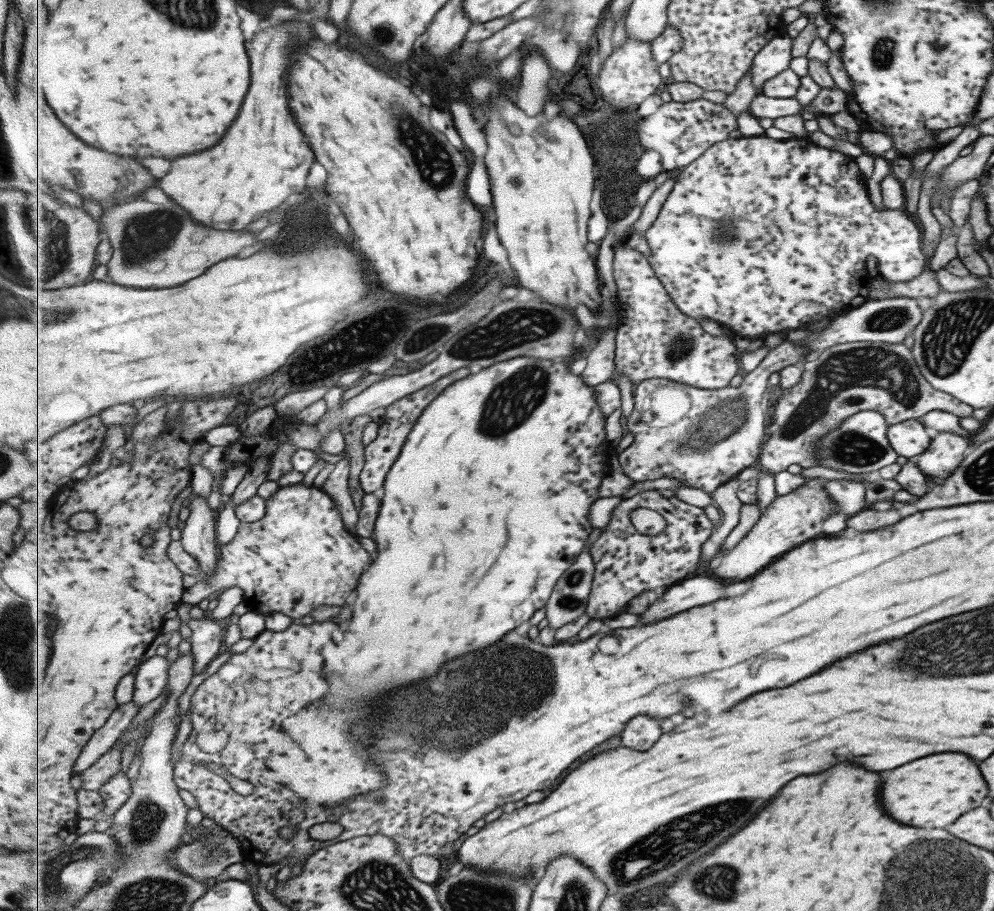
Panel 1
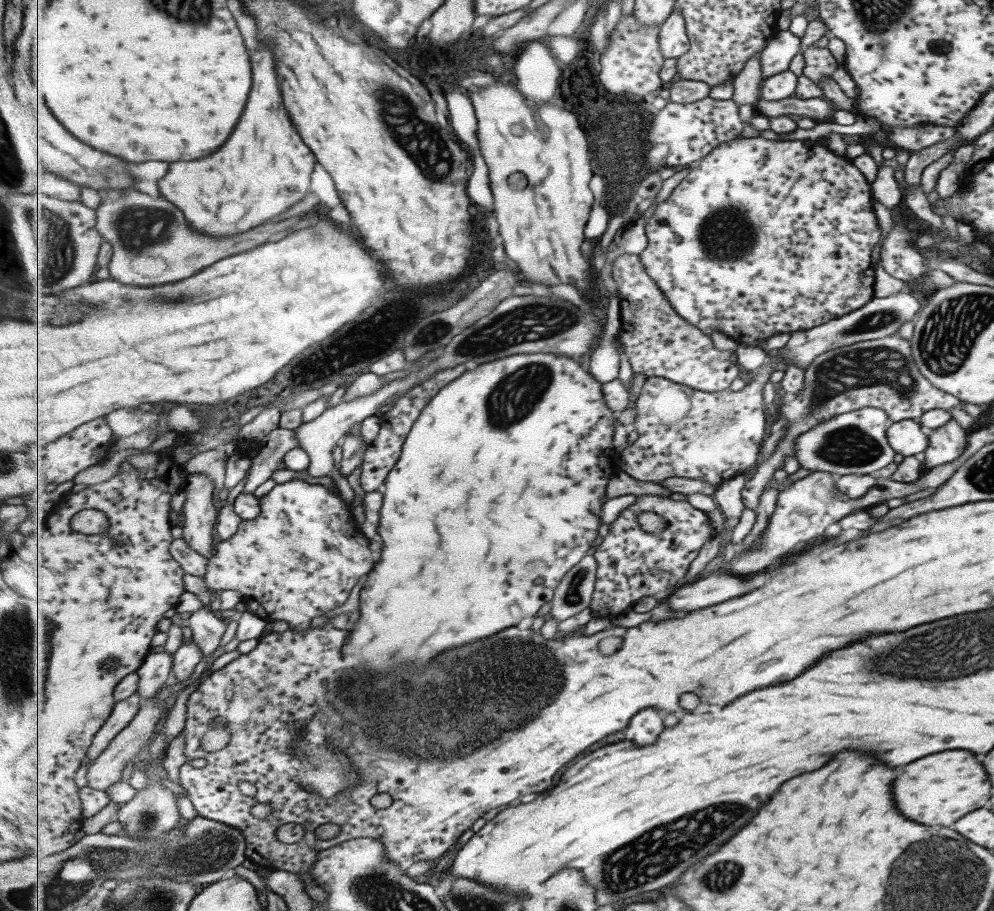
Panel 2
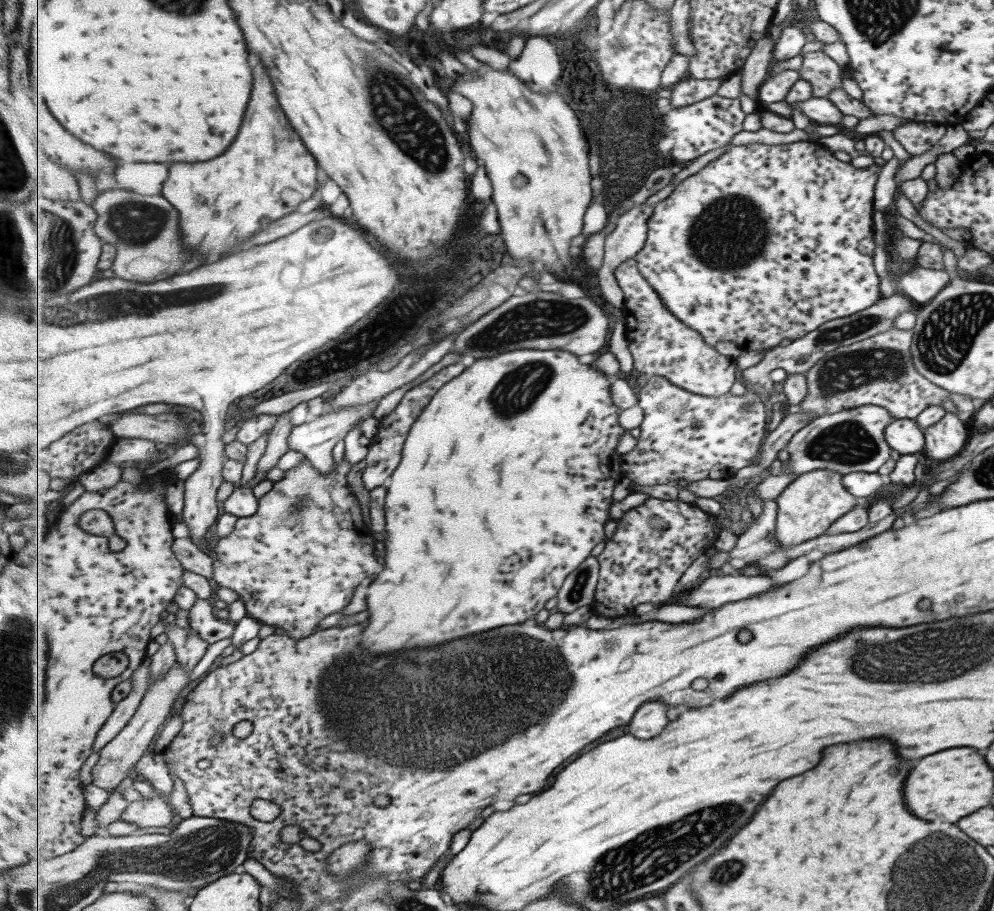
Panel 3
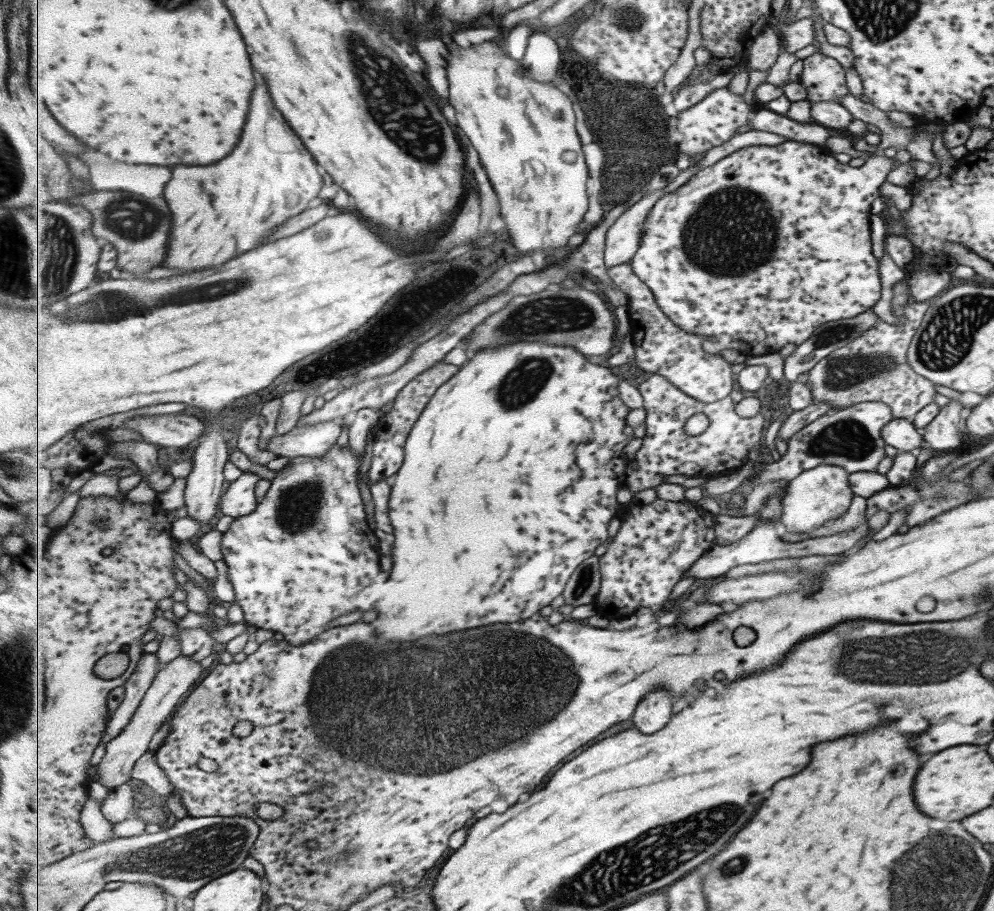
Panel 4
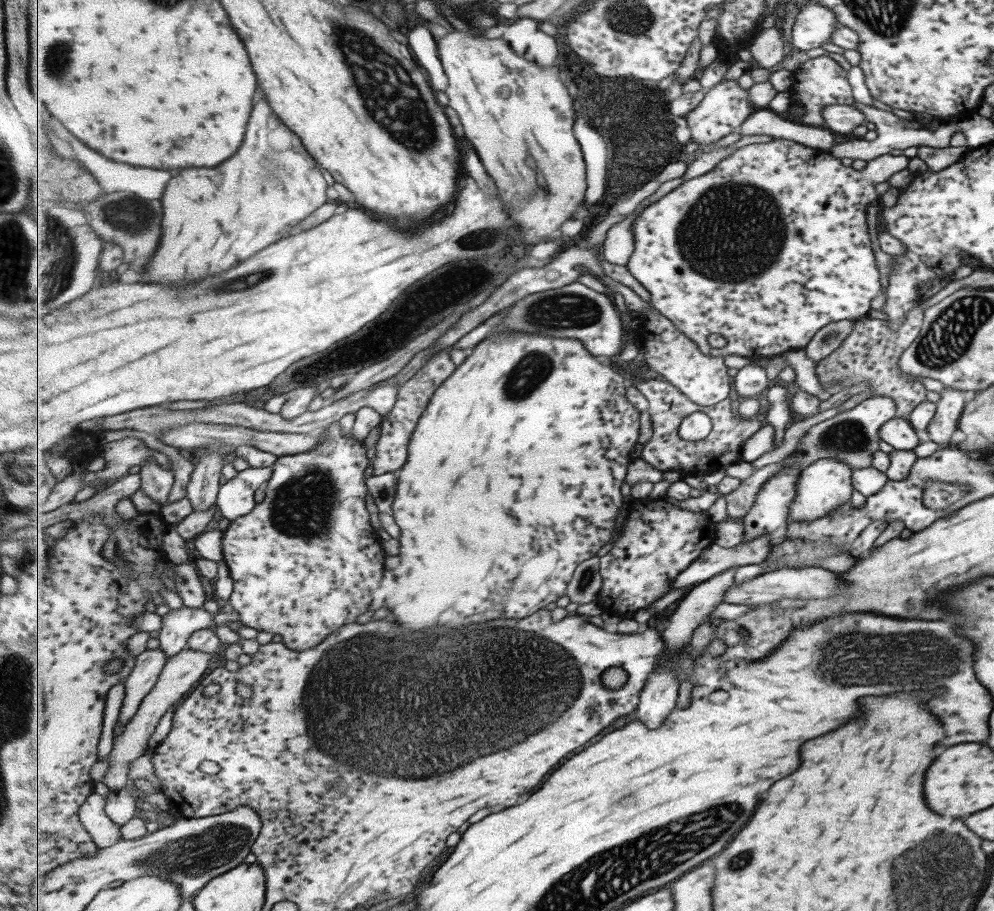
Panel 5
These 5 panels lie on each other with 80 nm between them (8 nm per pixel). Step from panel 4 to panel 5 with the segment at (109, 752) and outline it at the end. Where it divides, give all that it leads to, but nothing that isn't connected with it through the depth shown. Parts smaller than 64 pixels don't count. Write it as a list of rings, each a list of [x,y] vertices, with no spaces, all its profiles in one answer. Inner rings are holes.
[[[186,647],[186,650],[168,660],[157,684],[143,699],[137,714],[125,726],[123,733],[113,740],[113,749],[108,757],[111,761],[110,767],[103,778],[103,782],[110,788],[111,792],[119,792],[127,786],[131,762],[144,755],[144,750],[148,748],[149,738],[153,736],[153,732],[159,726],[159,722],[165,716],[165,712],[171,706],[177,704],[183,696],[187,696],[192,692],[195,684],[207,674],[209,664],[215,660],[216,656],[217,651],[213,652],[213,654],[207,654],[207,652],[199,652],[199,650],[191,650],[191,648]]]

